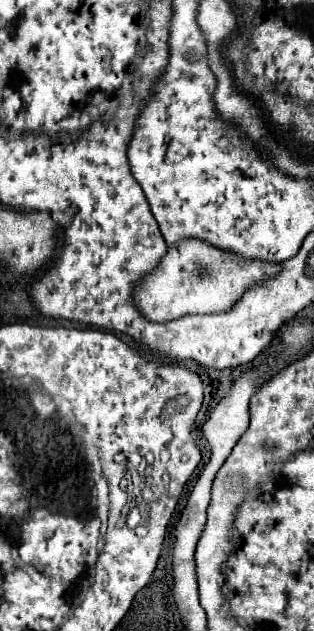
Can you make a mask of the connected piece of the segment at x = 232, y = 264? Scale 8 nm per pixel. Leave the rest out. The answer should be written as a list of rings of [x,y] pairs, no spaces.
[[[182,239],[176,245],[170,245],[162,261],[136,285],[132,299],[136,309],[154,323],[166,323],[196,313],[222,313],[230,309],[244,291],[260,281],[276,277],[280,269],[280,263],[260,259],[244,261],[236,253],[218,249],[206,241]]]

